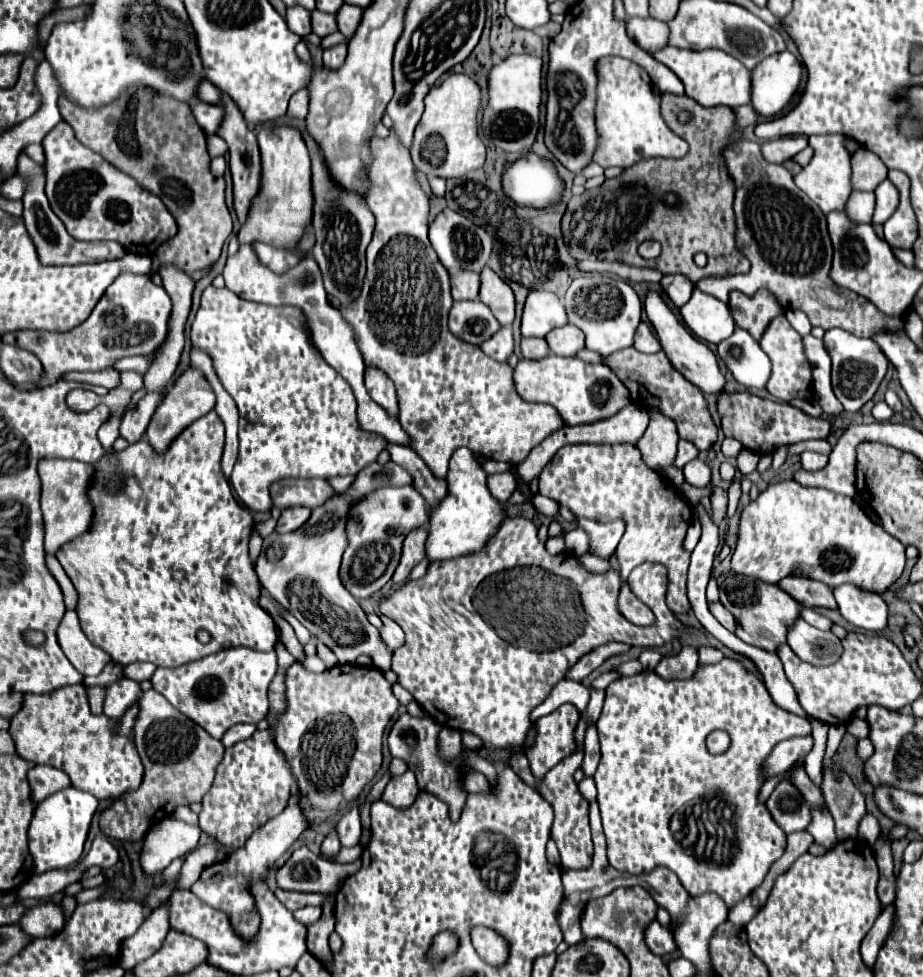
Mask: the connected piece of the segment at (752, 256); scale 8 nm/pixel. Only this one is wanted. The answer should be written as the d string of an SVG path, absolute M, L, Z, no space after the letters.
M731 137L723 157L727 161L727 173L731 173L735 181L735 241L737 249L743 249L743 255L749 259L751 269L727 277L705 277L697 283L699 289L725 303L733 289L753 295L757 289L767 287L785 309L803 311L811 325L823 329L839 327L857 337L871 337L879 329L903 329L901 319L879 313L871 301L829 279L833 247L825 215L803 191L799 191L791 173L783 165L767 163L759 143L743 137Z

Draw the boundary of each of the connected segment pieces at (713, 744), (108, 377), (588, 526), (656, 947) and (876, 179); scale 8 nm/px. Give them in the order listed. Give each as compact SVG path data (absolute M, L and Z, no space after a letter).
M715 731L715 733L711 733L711 735L707 737L707 751L709 751L709 753L715 753L715 755L725 753L725 751L729 749L729 745L731 745L731 739L729 739L729 735L723 733L723 731Z
M105 369L99 373L67 373L63 379L79 381L79 383L91 383L91 385L103 385L107 389L119 387L119 373L113 369Z
M559 505L559 513L565 521L575 521L591 535L593 553L599 557L609 557L623 537L625 529L623 521L613 521L611 525L599 525L599 521L591 521L587 517L573 517L575 513L571 513L571 509L565 509L565 505Z
M651 921L651 925L647 925L645 941L651 953L655 955L665 955L677 947L673 941L673 933L667 927L663 927L659 921Z
M863 147L851 157L851 167L853 167L851 177L853 189L873 191L883 179L887 179L887 167L883 165L883 161Z

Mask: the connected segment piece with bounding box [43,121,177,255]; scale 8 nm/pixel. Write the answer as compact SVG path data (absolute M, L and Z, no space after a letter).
M59 121L59 125L55 125L55 129L47 133L47 137L43 139L43 149L45 149L45 175L47 175L45 193L51 203L51 209L63 221L71 237L79 241L119 241L127 253L153 255L163 241L171 239L177 233L177 223L173 215L167 211L167 207L161 203L161 199L151 191L143 189L133 177L107 163L101 155L81 145L75 139L71 125L67 125L65 121Z

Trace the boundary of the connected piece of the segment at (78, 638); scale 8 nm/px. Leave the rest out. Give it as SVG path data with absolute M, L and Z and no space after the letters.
M59 585L63 589L63 599L65 605L69 605L67 613L63 615L63 621L59 623L59 645L65 653L65 657L71 661L71 665L81 673L81 675L99 675L103 667L111 661L111 657L95 647L85 633L81 631L79 617L75 613L77 605L77 591L73 585Z

